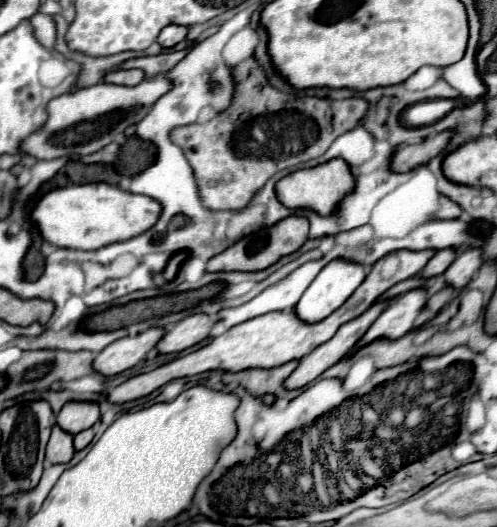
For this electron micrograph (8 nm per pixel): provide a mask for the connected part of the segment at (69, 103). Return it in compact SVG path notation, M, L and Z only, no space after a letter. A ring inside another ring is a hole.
M145 78L137 86L95 84L57 96L47 104L47 124L27 136L21 144L21 150L39 160L93 154L123 134L129 124L143 120L149 112L149 106L153 106L167 90L171 90L171 82L167 78Z

